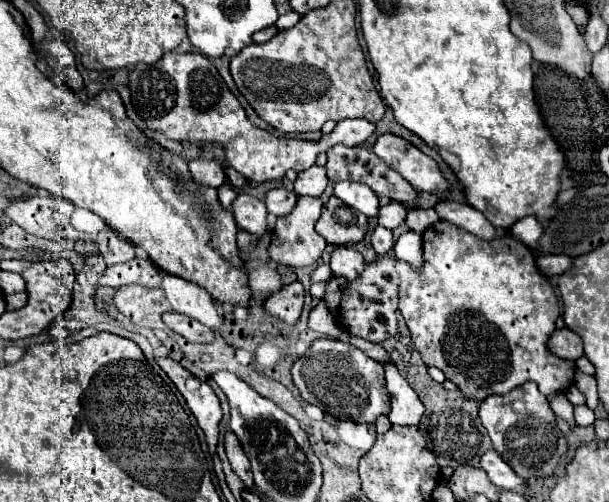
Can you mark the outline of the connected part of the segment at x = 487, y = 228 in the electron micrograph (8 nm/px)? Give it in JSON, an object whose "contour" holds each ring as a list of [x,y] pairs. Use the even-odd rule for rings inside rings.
{"contour":[[[443,200],[443,202],[437,202],[433,206],[433,210],[437,212],[437,216],[441,220],[447,220],[447,222],[453,222],[455,226],[479,236],[479,238],[485,238],[485,240],[491,240],[495,238],[497,234],[503,234],[505,230],[497,230],[493,228],[485,216],[469,206],[469,204],[459,204],[459,202],[451,202],[451,200]]]}

